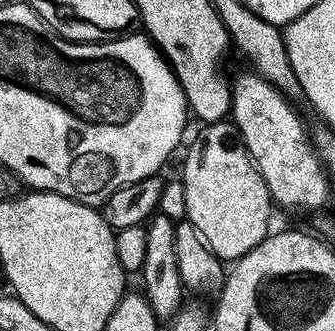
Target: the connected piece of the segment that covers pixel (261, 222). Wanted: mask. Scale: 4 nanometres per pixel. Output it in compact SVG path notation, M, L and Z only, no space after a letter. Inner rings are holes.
M231 120L213 121L201 129L204 130L201 131L200 138L189 147L188 158L184 161L182 184L186 191L186 219L199 231L200 237L216 257L224 263L234 263L269 236L268 220L272 217L274 202L262 175L240 140L240 132Z

